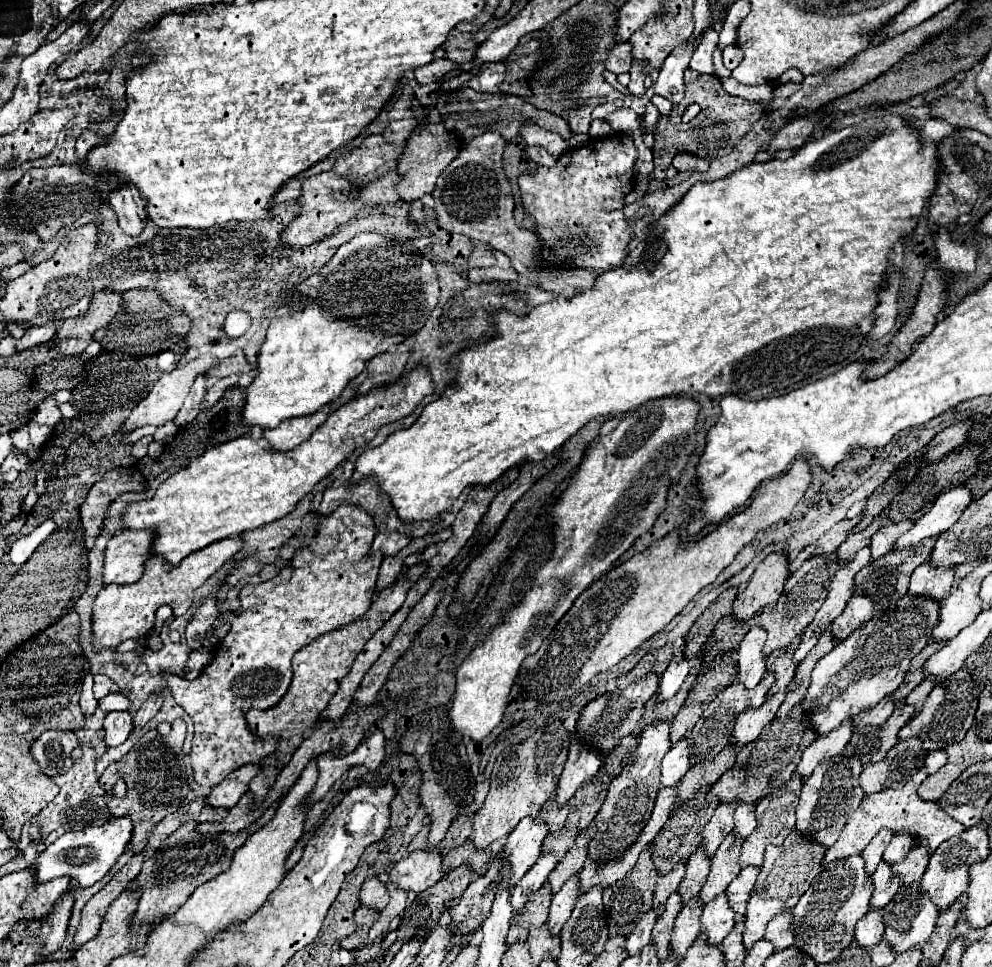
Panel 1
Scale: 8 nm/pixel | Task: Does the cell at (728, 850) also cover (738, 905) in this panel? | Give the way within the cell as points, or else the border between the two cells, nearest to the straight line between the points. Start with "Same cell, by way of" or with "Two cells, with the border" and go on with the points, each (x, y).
Two cells, with the border (725, 893), (726, 888), (730, 885), (730, 882), (732, 882), (732, 880), (734, 880), (734, 878), (738, 876), (741, 869)

